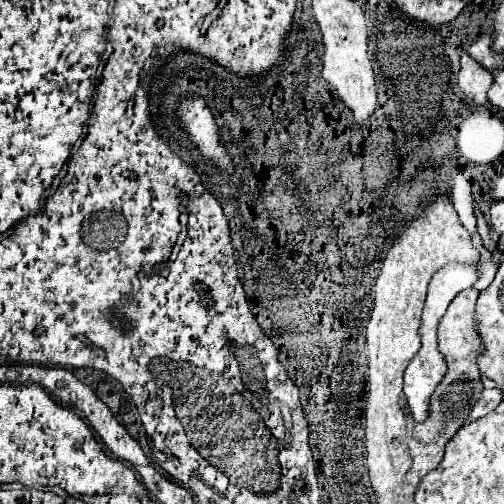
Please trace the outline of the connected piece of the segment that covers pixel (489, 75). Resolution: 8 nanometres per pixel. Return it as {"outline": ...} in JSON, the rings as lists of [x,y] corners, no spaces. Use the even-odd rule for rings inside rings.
{"outline":[[[468,53],[462,55],[460,59],[460,75],[458,75],[458,85],[478,105],[488,105],[488,89],[494,83],[494,73],[480,67]]]}

